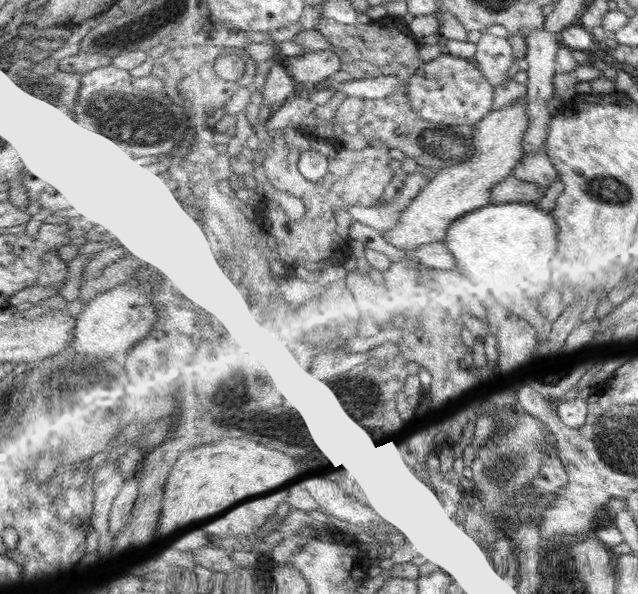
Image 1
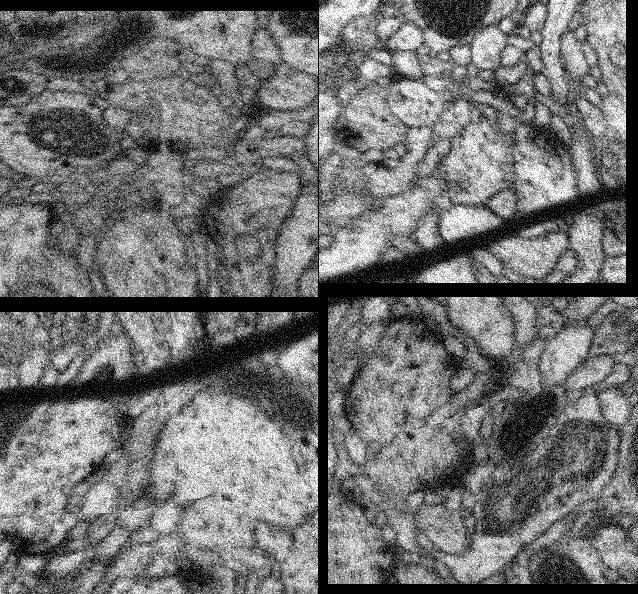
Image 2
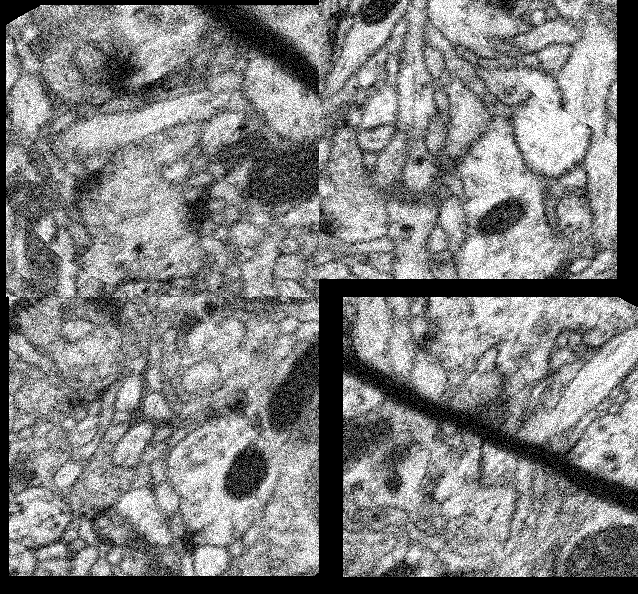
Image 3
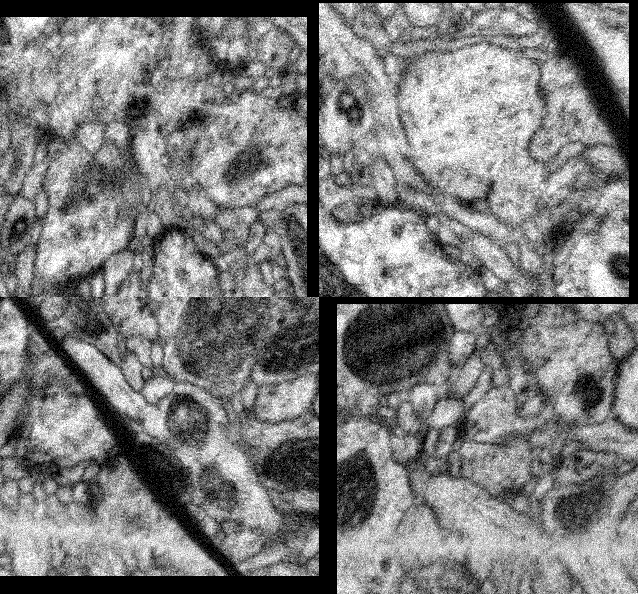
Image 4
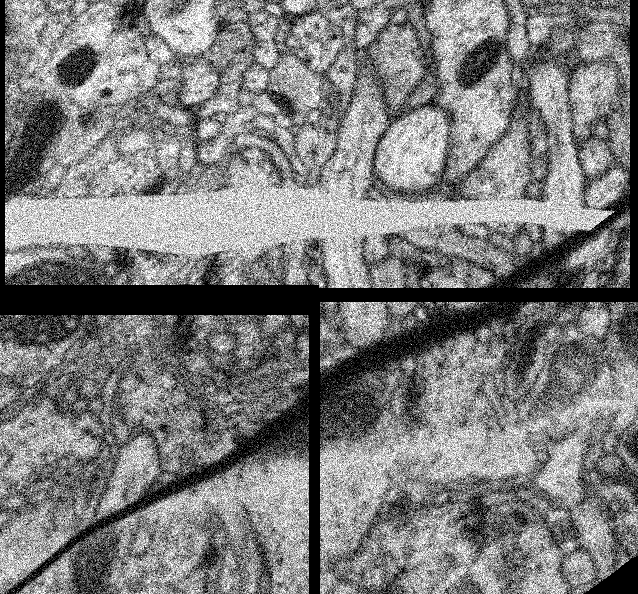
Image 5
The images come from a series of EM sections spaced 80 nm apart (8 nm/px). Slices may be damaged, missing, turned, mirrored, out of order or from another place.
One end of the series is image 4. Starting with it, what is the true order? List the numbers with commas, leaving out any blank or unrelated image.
4, 2, 5, 3, 1

